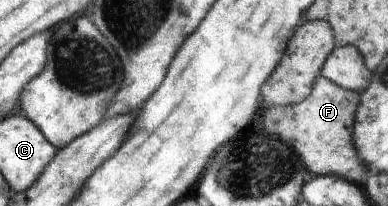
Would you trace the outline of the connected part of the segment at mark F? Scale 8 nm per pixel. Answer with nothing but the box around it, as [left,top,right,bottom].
[266,76,369,183]

